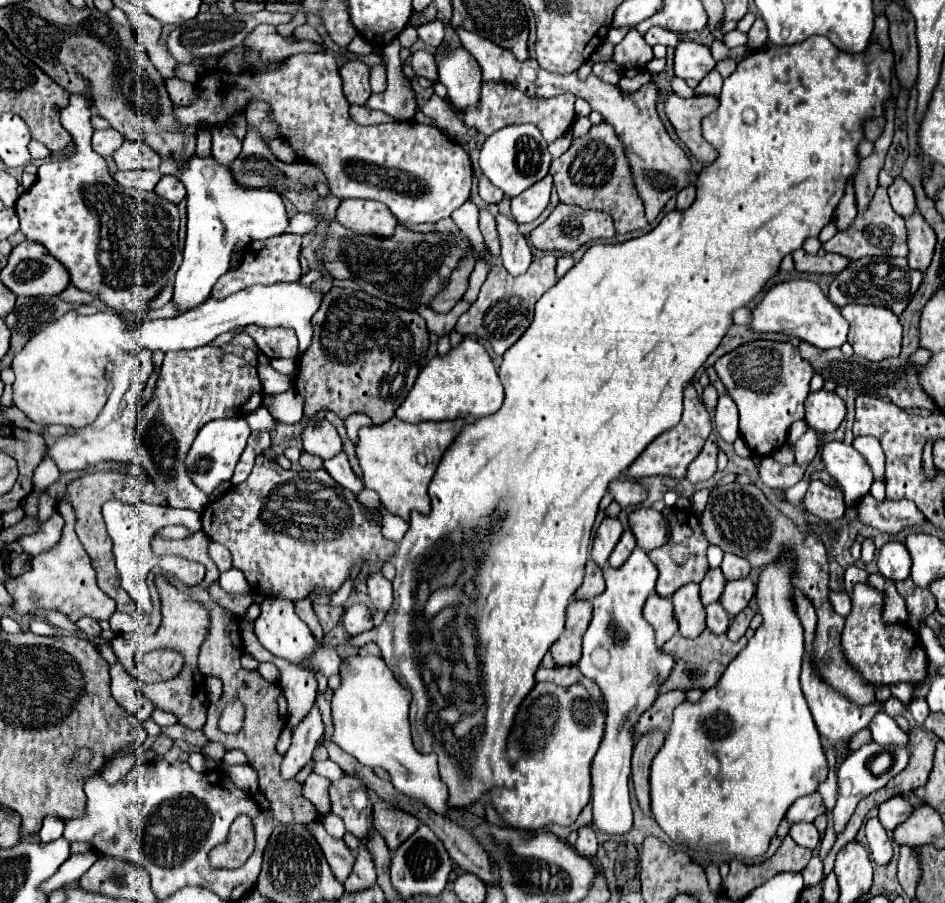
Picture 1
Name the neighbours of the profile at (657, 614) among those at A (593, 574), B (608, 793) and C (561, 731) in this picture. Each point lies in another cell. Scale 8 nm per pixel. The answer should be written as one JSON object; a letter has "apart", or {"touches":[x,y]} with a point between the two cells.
{"A":"apart","B":{"touches":[648,621]},"C":"apart"}

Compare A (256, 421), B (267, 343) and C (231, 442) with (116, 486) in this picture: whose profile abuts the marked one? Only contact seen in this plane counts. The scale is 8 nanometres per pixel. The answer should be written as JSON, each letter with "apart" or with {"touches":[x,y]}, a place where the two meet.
{"A":"apart","B":"apart","C":"apart"}

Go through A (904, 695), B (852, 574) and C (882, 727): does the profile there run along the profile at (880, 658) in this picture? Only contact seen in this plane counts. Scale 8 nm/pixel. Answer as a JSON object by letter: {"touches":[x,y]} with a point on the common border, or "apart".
{"A":{"touches":[904,681]},"B":{"touches":[855,585]},"C":"apart"}

